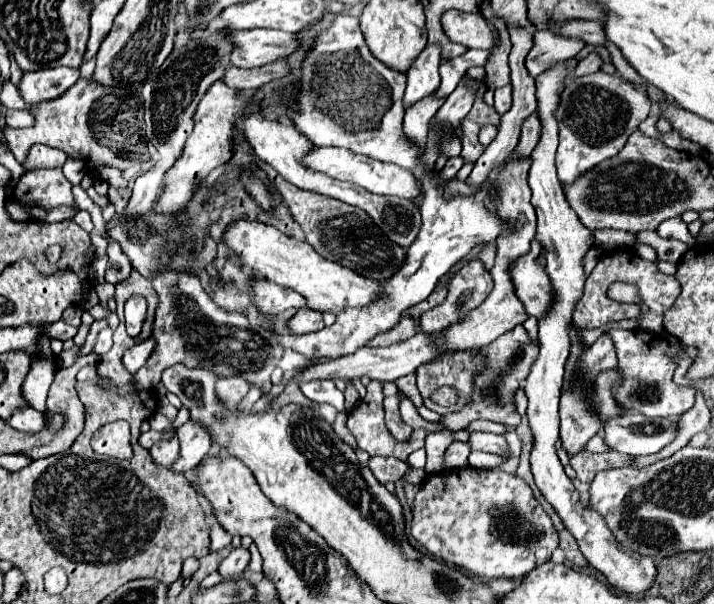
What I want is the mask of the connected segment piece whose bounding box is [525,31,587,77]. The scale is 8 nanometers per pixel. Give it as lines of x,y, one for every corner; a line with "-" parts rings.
553,31
535,33
533,41
535,41
535,45
533,45
533,49
531,49
531,53
527,55
527,61
525,61
525,65
527,65
527,69
533,77
555,67
557,63
573,59
587,45
581,39
563,37
563,35
553,33

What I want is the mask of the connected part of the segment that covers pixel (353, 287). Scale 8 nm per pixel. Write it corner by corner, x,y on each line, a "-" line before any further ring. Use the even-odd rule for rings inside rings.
235,221
223,235
223,243
229,245
247,267
255,269
261,277
277,285
291,287
305,297
311,309
321,313
331,311
337,315
345,307
367,307
383,295
383,289
377,281
359,273
351,273
351,269
343,269
339,263
323,259
309,243
287,237
279,229
265,223

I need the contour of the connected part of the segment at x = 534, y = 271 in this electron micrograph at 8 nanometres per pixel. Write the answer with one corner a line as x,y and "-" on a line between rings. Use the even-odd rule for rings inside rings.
531,241
529,253
515,259
509,269
515,295
523,303
525,311
537,319
543,317
543,309
547,309
551,299
551,281
547,281
547,273
543,273
543,267
537,263
540,253
539,242

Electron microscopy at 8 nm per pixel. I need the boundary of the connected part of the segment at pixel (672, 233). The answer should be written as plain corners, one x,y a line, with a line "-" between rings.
673,217
673,219
663,221
663,225
659,225
657,233
659,233
661,237
673,237
673,239
679,239
679,241
687,243
689,247
693,245
691,233
689,233
689,229
687,229
687,223
685,223
681,217

